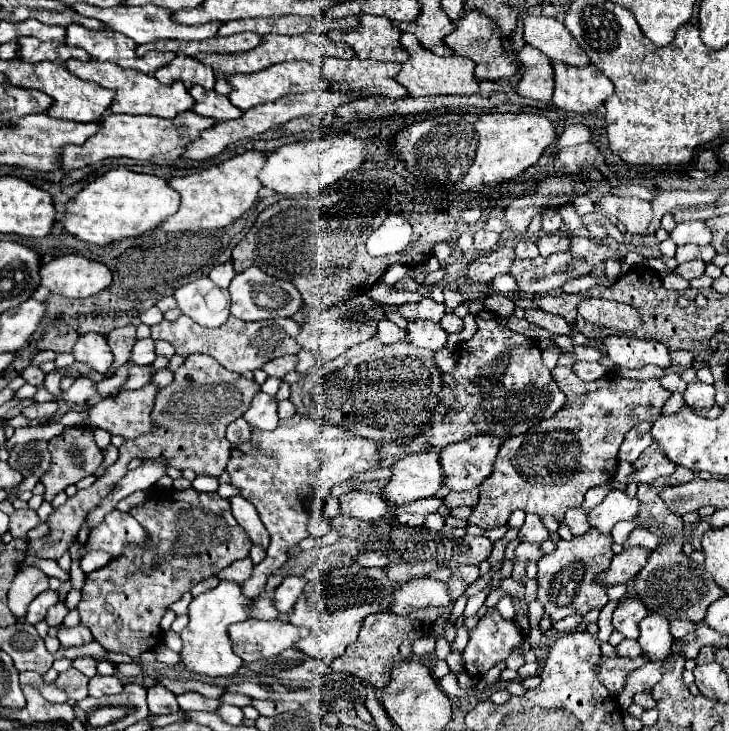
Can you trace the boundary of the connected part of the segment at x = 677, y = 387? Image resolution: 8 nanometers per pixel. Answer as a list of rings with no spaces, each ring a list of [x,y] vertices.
[[[668,370],[666,372],[666,376],[664,378],[660,378],[660,384],[664,384],[664,388],[668,390],[668,392],[684,392],[686,390],[686,382],[680,378],[680,372],[678,370]]]

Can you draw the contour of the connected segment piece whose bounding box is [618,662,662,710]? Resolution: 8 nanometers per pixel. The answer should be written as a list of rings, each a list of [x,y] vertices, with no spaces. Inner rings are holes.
[[[648,662],[640,666],[636,672],[630,672],[624,684],[624,692],[618,696],[622,710],[626,710],[632,704],[632,696],[636,692],[650,690],[660,680],[660,676],[662,676],[662,662]]]

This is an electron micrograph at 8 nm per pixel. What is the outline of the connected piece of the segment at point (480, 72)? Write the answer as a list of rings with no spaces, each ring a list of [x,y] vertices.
[[[472,10],[464,18],[454,22],[454,32],[446,36],[446,44],[460,56],[472,58],[476,62],[476,78],[478,80],[500,80],[504,76],[514,76],[518,72],[518,64],[508,56],[502,46],[502,34],[496,22],[492,22],[486,14]]]

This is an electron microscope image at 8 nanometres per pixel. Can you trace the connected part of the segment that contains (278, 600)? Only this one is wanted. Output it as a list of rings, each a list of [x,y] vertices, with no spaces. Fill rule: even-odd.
[[[288,576],[278,588],[276,588],[276,596],[274,596],[274,608],[278,612],[290,612],[300,596],[300,592],[306,586],[306,578],[304,576]]]

